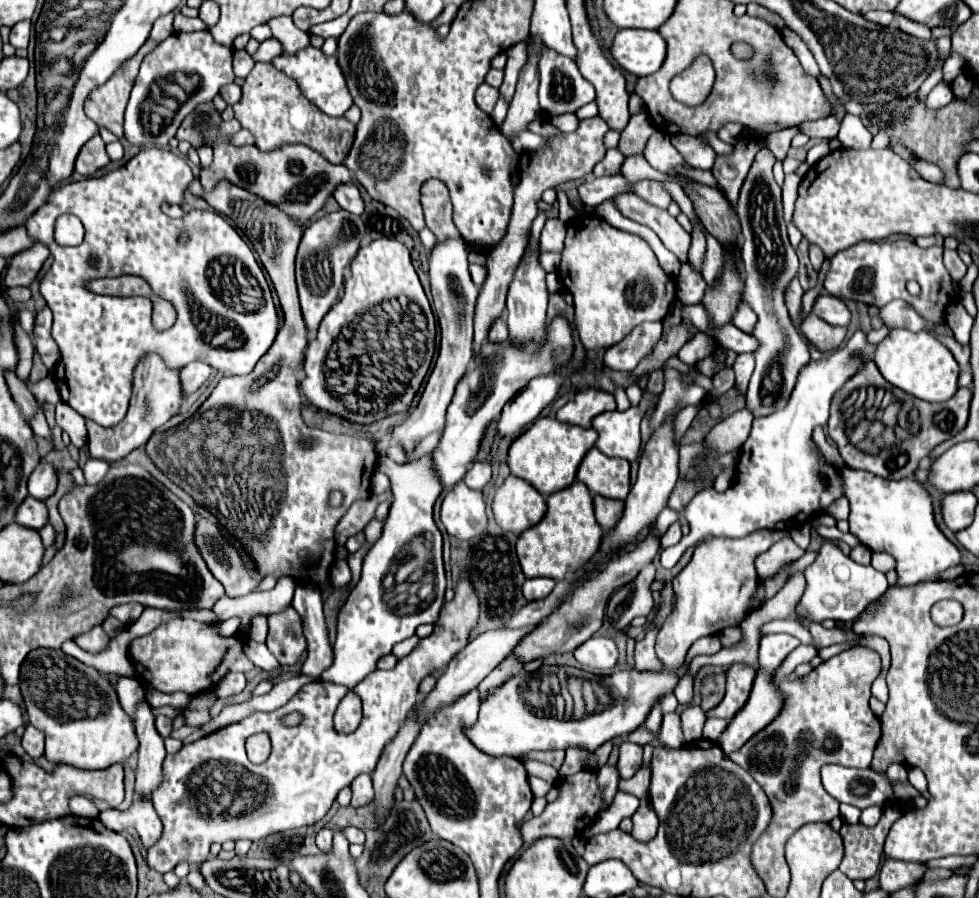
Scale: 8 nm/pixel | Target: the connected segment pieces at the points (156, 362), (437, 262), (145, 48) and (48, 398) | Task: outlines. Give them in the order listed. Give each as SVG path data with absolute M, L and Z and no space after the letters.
M147 354L139 362L139 366L135 370L135 382L133 384L135 386L133 386L129 412L117 426L103 428L103 426L87 420L87 430L89 430L87 446L89 446L91 458L107 460L107 462L117 462L117 460L125 458L129 452L143 446L159 426L163 426L171 416L175 416L179 412L179 406L183 402L179 370L169 370L157 354Z
M445 240L437 242L435 248L429 254L429 278L431 278L431 294L433 294L433 304L437 310L437 320L441 328L441 348L439 356L435 362L435 368L427 380L427 386L421 394L419 406L409 414L409 418L393 430L393 440L401 444L407 452L413 452L413 448L423 440L427 434L441 430L445 426L445 412L447 406L453 398L455 386L459 378L465 374L473 360L473 310L475 310L475 300L479 290L475 288L471 274L467 270L467 248L461 240Z
M149 38L139 48L139 52L131 60L127 60L123 68L119 68L119 72L111 76L111 80L107 80L107 84L101 84L99 88L95 88L95 92L91 92L91 96L87 96L87 104L85 104L87 116L97 126L111 130L117 138L123 138L123 112L135 76L139 72L139 64L145 58L145 54L149 54L157 44L159 44L157 40Z
M47 376L45 380L39 380L39 382L27 380L25 384L29 386L29 390L35 396L35 400L37 400L39 406L45 404L45 402L49 402L49 404L58 404L61 402L59 386L53 384L53 378L51 376Z

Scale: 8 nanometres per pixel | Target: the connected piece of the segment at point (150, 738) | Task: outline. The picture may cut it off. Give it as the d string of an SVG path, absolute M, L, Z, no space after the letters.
M141 702L135 712L135 732L139 740L139 766L137 766L137 782L135 782L135 798L151 796L151 792L161 782L161 764L165 758L163 738L155 730L155 716L147 702Z

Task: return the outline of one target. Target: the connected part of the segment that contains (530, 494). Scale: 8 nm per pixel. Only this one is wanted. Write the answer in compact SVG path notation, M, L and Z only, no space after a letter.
M509 476L493 498L495 522L515 534L535 526L545 514L545 498L525 480Z

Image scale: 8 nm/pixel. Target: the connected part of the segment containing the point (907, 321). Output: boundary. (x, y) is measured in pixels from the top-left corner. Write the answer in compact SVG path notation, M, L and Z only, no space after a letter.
M893 300L887 306L883 306L879 310L879 318L883 322L883 326L887 328L905 328L911 332L919 332L923 328L937 328L935 324L925 322L911 306L907 306L903 300Z

